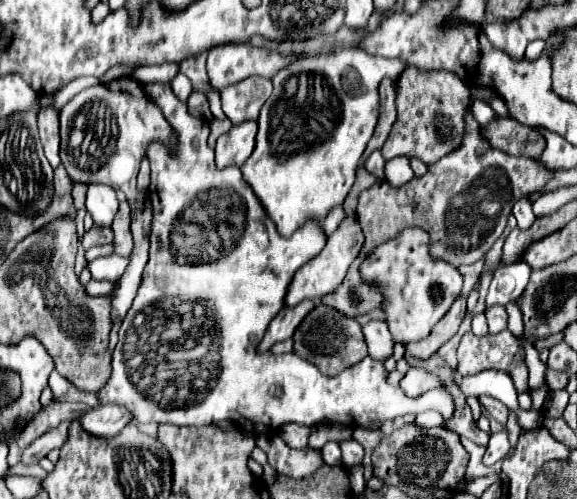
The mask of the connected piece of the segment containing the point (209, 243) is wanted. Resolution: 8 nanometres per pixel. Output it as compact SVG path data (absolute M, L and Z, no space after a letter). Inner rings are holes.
M151 82L151 84L143 84L143 88L145 88L145 94L147 94L147 98L149 98L149 100L151 100L151 102L153 102L153 104L155 104L155 106L157 106L157 108L159 108L159 110L161 110L161 112L163 112L163 116L165 116L165 120L167 120L167 122L169 122L169 124L171 124L171 128L173 128L173 130L175 130L175 134L177 134L177 144L175 144L175 146L173 146L173 148L169 148L169 146L165 146L165 144L161 144L161 142L151 142L151 144L149 144L149 146L147 146L147 158L149 158L149 162L151 162L151 186L149 186L149 190L147 190L147 196L149 196L149 198L151 198L151 204L153 204L153 232L151 232L151 248L149 248L149 262L147 262L147 266L145 266L145 272L143 272L143 282L141 282L141 286L139 286L139 292L137 292L137 296L135 296L135 300L133 300L133 306L131 306L131 310L129 310L129 312L127 312L127 316L125 316L125 320L123 320L123 324L121 324L121 330L119 330L119 342L117 342L117 348L115 348L115 350L113 350L113 374L111 374L111 378L109 378L109 382L107 382L107 386L103 386L103 388L101 388L101 392L99 392L99 398L101 398L101 404L115 404L115 406L129 406L129 410L133 410L133 416L135 416L135 420L137 420L137 422L157 422L157 424L175 424L175 426L203 426L203 424L217 424L217 422L221 422L221 420L231 420L231 422L233 422L233 424L235 424L235 426L239 426L239 428L241 428L241 430L245 430L245 432L251 432L251 434L255 434L255 432L257 432L257 434L267 434L267 432L275 432L275 430L277 430L277 428L279 428L279 426L283 426L283 424L289 424L289 422L295 422L295 424L301 424L301 426L315 426L315 424L321 424L321 422L331 422L331 424L351 424L351 426L365 426L365 424L371 424L371 422L385 422L385 420L389 420L389 418L397 418L397 416L403 416L403 414L419 414L419 412L425 412L425 410L437 410L437 412L441 412L441 414L443 414L443 418L447 418L447 420L449 420L449 418L451 418L451 416L453 416L453 412L455 412L455 402L453 402L453 396L451 396L451 394L449 394L449 392L447 392L447 390L443 390L443 388L435 388L435 390L429 390L429 392L427 392L427 394L423 394L423 396L419 396L419 398L407 398L407 396L405 396L405 394L403 394L403 392L401 392L401 390L399 390L399 388L395 388L395 386L391 386L391 384L389 384L389 382L387 382L387 376L389 376L389 372L387 372L387 370L385 370L385 366L383 366L383 364L381 364L381 362L377 362L377 360L373 360L373 358L369 358L369 356L367 356L367 358L363 358L363 360L361 360L361 362L357 362L357 364L353 364L353 366L349 366L349 368L347 368L347 370L343 370L343 372L341 372L341 374L339 374L339 376L335 376L335 378L329 378L329 376L323 376L323 374L321 374L321 372L319 372L319 370L317 370L317 366L313 366L313 364L311 364L311 362L307 362L307 360L303 360L303 358L299 358L299 356L297 356L297 354L283 354L283 356L273 356L273 354L271 354L271 352L259 352L259 350L255 350L255 340L261 340L261 338L263 338L263 332L265 332L265 326L269 326L269 322L271 322L271 320L273 320L273 318L275 318L275 314L277 314L277 312L279 312L279 310L281 310L281 308L283 308L283 304L285 304L285 294L287 294L287 286L289 286L289 284L291 284L291 280L293 280L293 274L295 274L295 272L297 272L297 268L301 268L301 266L303 266L303 264L307 264L307 262L309 262L309 260L313 260L313 258L315 258L315 256L317 256L317 254L319 254L319 252L321 252L321 250L323 250L323 248L325 248L325 244L327 244L327 234L325 234L325 230L323 230L323 226L321 226L321 222L315 222L315 220L307 220L307 222L305 222L305 224L301 224L301 226L299 226L299 228L297 228L297 230L295 230L295 232L293 232L293 236L289 236L289 238L283 238L283 236L281 236L281 234L279 234L279 232L277 232L277 228L275 228L275 224L273 224L273 220L271 220L271 218L269 218L269 214L267 214L267 212L265 212L265 208L263 208L263 204L261 204L261 202L259 202L259 198L257 198L257 196L255 196L255 192L253 192L253 190L251 190L251 188L249 188L249 184L247 184L247 182L245 182L245 180L243 180L243 174L241 174L241 170L239 170L239 168L237 168L237 166L229 166L229 168L217 168L217 166L215 166L215 160L213 160L213 148L209 148L209 144L207 144L207 136L209 136L209 124L207 124L207 122L205 122L205 120L201 120L201 118L195 118L195 116L191 116L191 114L189 114L189 110L187 110L187 104L185 104L185 102L181 102L181 100L179 100L179 98L177 98L177 96L175 96L175 94L173 94L173 90L171 90L171 86L169 86L169 84L161 84L161 82ZM187 236L195 236L195 238L197 238L197 240L195 240L195 242L189 242L189 240L187 240ZM201 308L203 308L203 316L205 316L205 320L203 320L203 322L201 322L201 318L199 318L199 324L197 324L197 316L199 316L199 314L201 314ZM179 318L195 318L195 326L187 326L187 328L185 328L185 324L183 324L183 328L181 328L181 324L179 324L179 334L181 334L181 330L197 330L197 332L199 332L199 334L203 334L203 330L205 330L205 336L209 336L209 340L211 340L211 356L209 356L209 370L207 370L207 372L205 372L205 370L199 370L199 368L197 368L197 370L193 370L193 362L185 362L185 358L181 358L181 354L177 354L177 322L181 322L181 320L179 320ZM161 392L165 392L165 404L177 404L177 408L169 408L169 406L165 406L165 408L161 408L161 406L159 406L159 400L161 400L161 398L163 398L163 394L161 394Z

